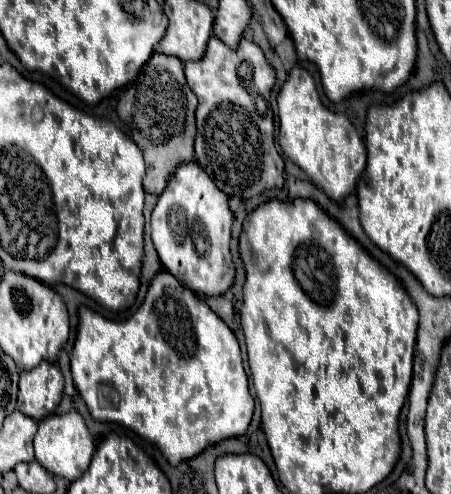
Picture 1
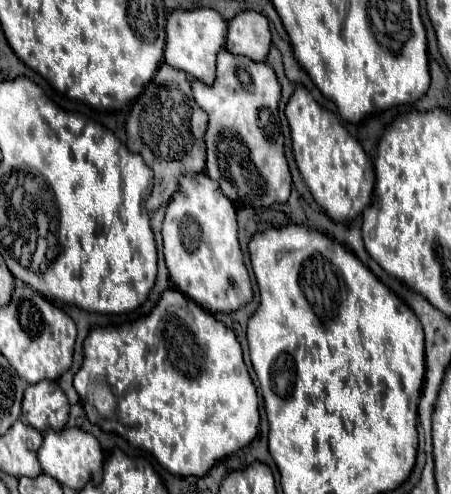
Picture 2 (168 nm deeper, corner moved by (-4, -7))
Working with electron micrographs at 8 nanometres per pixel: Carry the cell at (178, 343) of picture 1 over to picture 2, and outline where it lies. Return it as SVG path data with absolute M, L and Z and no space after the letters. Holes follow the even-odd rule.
M165 291L153 311L135 321L91 329L83 343L83 353L85 359L73 385L89 421L105 431L121 435L135 447L147 449L173 475L205 477L217 461L249 445L259 433L259 399L235 333L211 313L181 295L181 291ZM99 379L105 379L115 395L115 413L111 417L101 415L87 399L87 387Z

